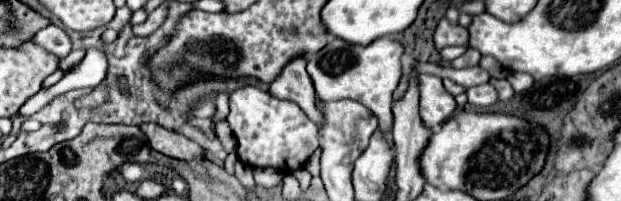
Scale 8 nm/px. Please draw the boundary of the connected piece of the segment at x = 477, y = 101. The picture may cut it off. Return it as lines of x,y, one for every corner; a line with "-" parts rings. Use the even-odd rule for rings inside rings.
480,84
480,86
468,88
466,96
468,96
468,104
480,106
480,108
488,108
498,100
498,94
492,84

